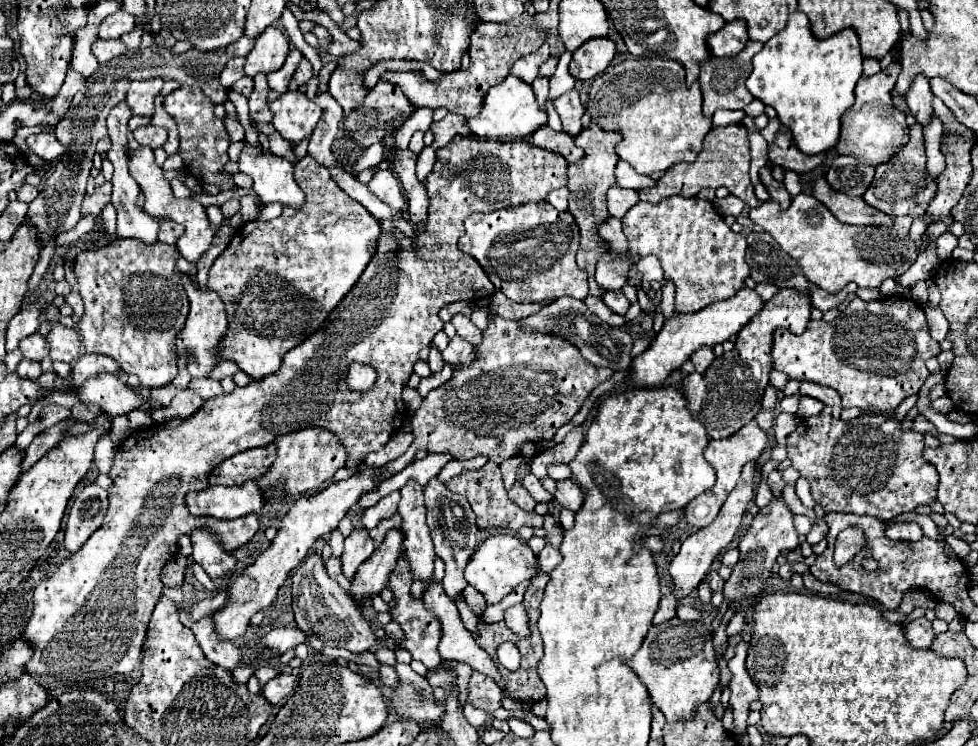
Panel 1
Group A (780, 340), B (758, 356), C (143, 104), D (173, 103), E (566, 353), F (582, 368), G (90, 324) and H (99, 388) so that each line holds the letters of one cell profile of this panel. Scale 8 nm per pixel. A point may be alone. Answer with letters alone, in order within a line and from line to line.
A
B
C
D
E F
G
H

